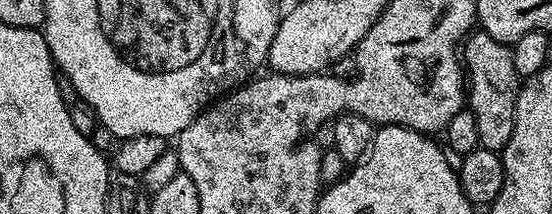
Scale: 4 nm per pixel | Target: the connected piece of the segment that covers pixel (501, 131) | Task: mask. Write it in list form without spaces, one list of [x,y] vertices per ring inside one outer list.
[[[476,30],[462,45],[462,63],[466,69],[466,108],[474,114],[478,125],[480,147],[503,153],[510,134],[514,134],[514,110],[522,83],[522,77],[514,70],[511,47],[490,38],[483,30]]]

